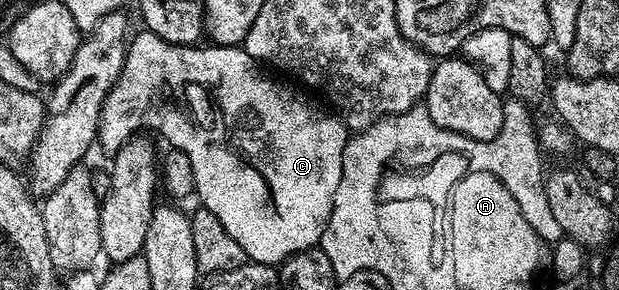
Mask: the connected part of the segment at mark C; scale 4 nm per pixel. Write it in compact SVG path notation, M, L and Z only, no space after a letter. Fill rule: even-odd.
M140 31L137 37L135 34L128 46L128 54L124 60L120 77L111 92L108 93L108 98L104 100L104 107L100 112L98 145L101 145L108 152L108 155L115 155L123 145L129 144L135 138L132 136L140 128L157 129L169 141L167 144L171 148L180 149L188 156L190 167L194 167L196 193L201 199L203 208L218 215L218 219L222 219L222 227L226 227L226 231L230 231L230 235L239 243L242 251L246 251L249 262L276 267L283 263L287 257L293 257L295 253L301 253L303 249L319 246L334 207L334 191L338 191L338 183L342 179L342 151L346 151L350 130L339 116L315 109L306 98L299 97L294 90L287 89L286 86L279 85L276 81L271 81L263 73L265 70L243 47L211 43L205 45L205 49L189 45L172 45L170 42L162 40L158 35L147 31Z

